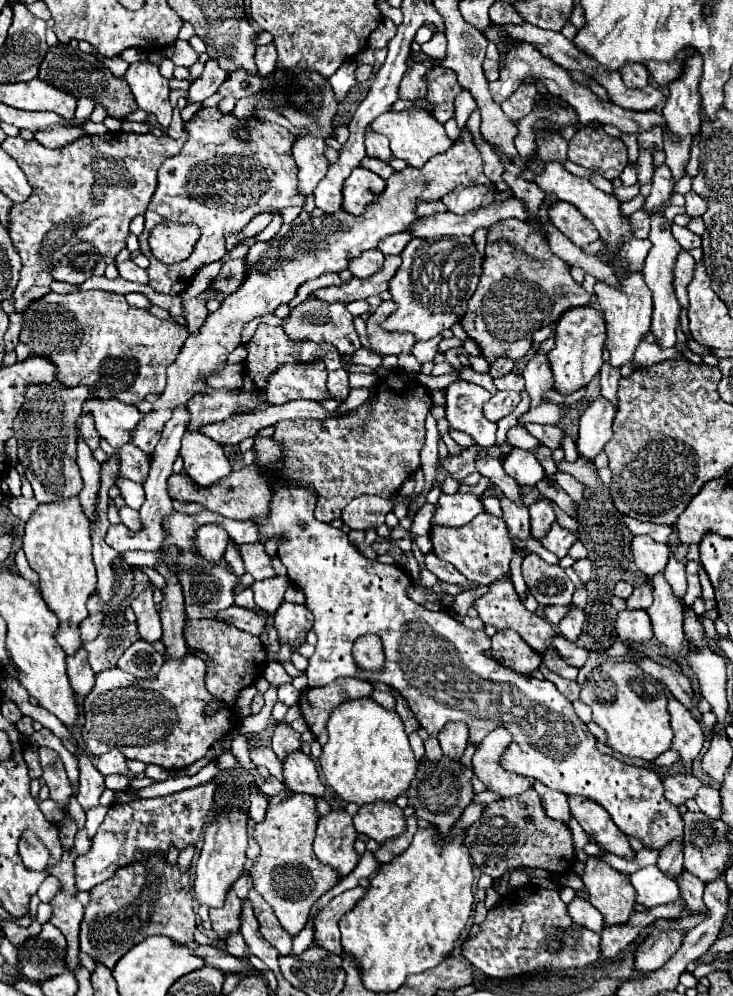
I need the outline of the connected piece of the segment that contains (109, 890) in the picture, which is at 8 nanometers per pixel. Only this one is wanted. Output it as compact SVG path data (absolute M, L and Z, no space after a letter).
M160 853L146 855L118 869L110 880L90 891L90 903L80 929L80 951L90 955L96 963L114 969L128 949L150 935L166 935L180 943L192 941L196 920L190 873L180 871L178 865L170 865Z

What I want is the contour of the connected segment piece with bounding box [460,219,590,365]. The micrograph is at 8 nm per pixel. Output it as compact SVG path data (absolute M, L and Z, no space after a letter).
M504 219L490 227L482 267L484 271L482 271L478 289L474 297L468 301L468 311L460 325L468 333L468 337L478 343L482 357L490 365L498 357L512 359L512 361L522 359L532 349L532 335L536 329L556 323L562 317L562 313L566 313L568 309L584 307L590 301L590 295L584 291L584 287L572 279L570 267L562 259L556 259L554 253L550 253L550 247L542 237L540 229L534 229L534 225L526 221Z

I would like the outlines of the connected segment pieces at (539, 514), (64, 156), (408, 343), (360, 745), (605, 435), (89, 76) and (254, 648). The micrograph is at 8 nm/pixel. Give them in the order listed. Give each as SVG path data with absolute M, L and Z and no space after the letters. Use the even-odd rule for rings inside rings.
M542 499L542 501L534 503L534 505L530 505L528 509L530 509L530 525L532 525L530 531L532 531L532 537L534 539L542 539L550 531L552 523L556 521L556 515L554 515L554 511L550 507L550 501Z
M108 131L104 135L84 135L78 141L58 147L58 149L48 149L40 145L38 141L26 141L22 137L8 137L2 143L2 149L12 159L16 159L16 163L20 165L20 169L28 177L28 183L34 189L34 193L30 195L26 203L14 205L10 211L10 239L22 259L20 281L14 291L16 313L22 313L32 301L50 293L52 277L48 275L48 271L76 243L90 241L100 251L100 255L112 257L112 259L120 253L120 249L126 247L130 221L148 209L148 203L156 191L158 167L162 165L164 159L178 155L184 141L186 141L186 133L180 139L172 139L168 135L154 137L152 133L134 135L134 133L120 133L120 131L110 133ZM92 137L106 137L106 149L94 149Z
M382 301L382 305L376 309L376 313L368 319L366 323L366 333L372 343L372 351L380 355L400 355L400 353L410 353L416 337L412 333L390 333L380 327L380 323L396 311L394 301Z
M370 697L338 705L326 723L328 743L322 747L320 765L326 783L348 803L394 801L414 779L416 757L410 749L404 723L396 711L384 709Z
M602 395L584 409L580 417L580 437L576 443L578 453L582 453L588 459L594 459L598 451L604 449L604 445L612 437L614 415L616 407Z
M64 45L64 47L54 47L48 51L42 67L40 67L40 73L38 77L58 89L66 89L66 93L74 93L74 97L94 97L96 103L102 103L106 105L108 109L108 115L112 117L128 117L130 113L134 113L138 109L132 93L130 93L130 87L124 79L118 79L114 77L108 69L100 69L98 65L98 59L94 55L88 55L84 51L74 51L74 47L70 45Z
M200 619L184 623L184 639L190 653L208 655L210 663L206 665L206 689L218 697L222 703L234 707L238 691L254 685L254 681L264 673L266 667L266 649L262 641L232 623L224 623L218 619Z

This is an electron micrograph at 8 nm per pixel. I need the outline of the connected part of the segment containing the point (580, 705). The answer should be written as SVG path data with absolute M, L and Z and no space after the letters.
M580 699L573 702L573 707L575 713L585 724L592 721L592 710L586 704L584 704Z

